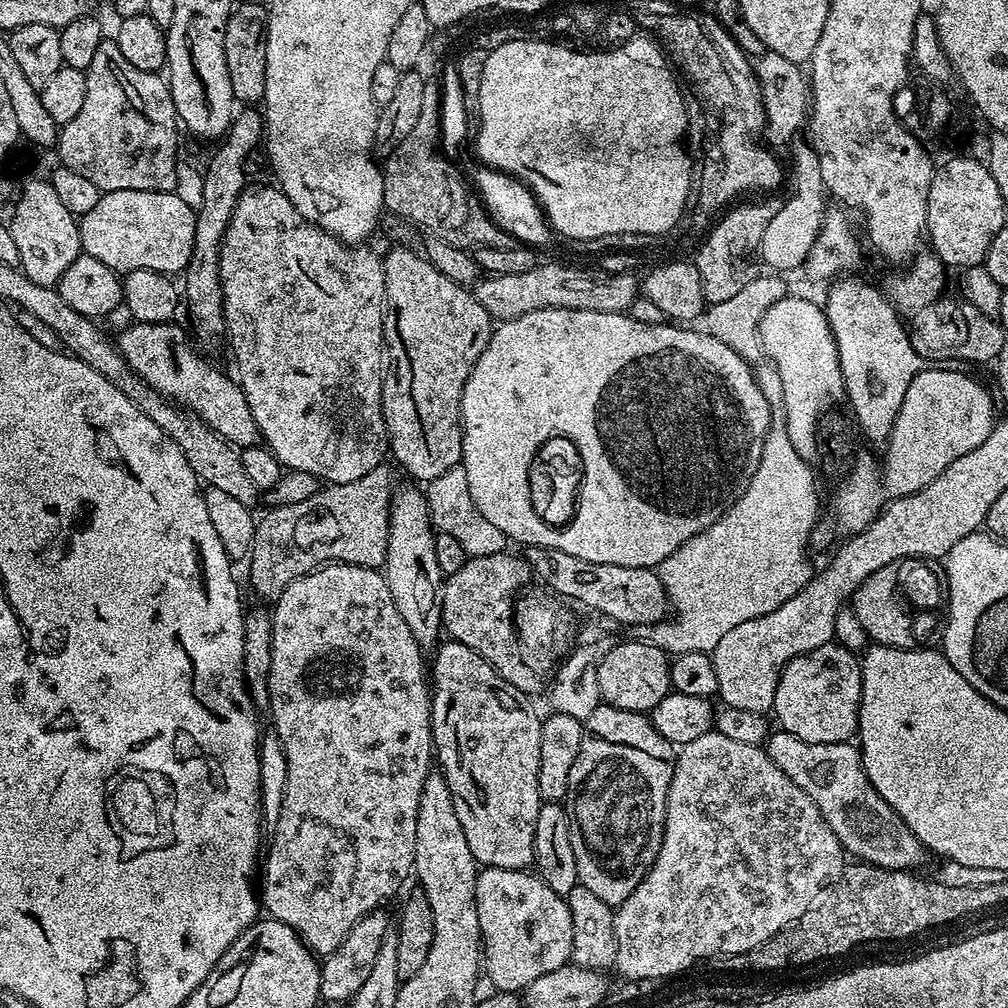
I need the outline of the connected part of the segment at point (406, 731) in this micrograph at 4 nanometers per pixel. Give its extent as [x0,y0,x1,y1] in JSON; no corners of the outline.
[262,564,434,957]

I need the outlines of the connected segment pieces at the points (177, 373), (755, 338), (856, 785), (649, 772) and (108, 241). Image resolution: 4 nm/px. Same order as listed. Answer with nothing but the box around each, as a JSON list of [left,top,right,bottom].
[[114,322,261,449],[694,274,790,366],[766,730,926,869],[566,703,677,906],[78,190,196,274]]

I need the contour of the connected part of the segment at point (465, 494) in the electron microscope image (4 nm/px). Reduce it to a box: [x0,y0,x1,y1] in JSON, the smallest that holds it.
[426,466,509,557]

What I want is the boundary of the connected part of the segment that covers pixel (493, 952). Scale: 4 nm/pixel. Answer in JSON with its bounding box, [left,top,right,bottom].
[476,868,572,993]

